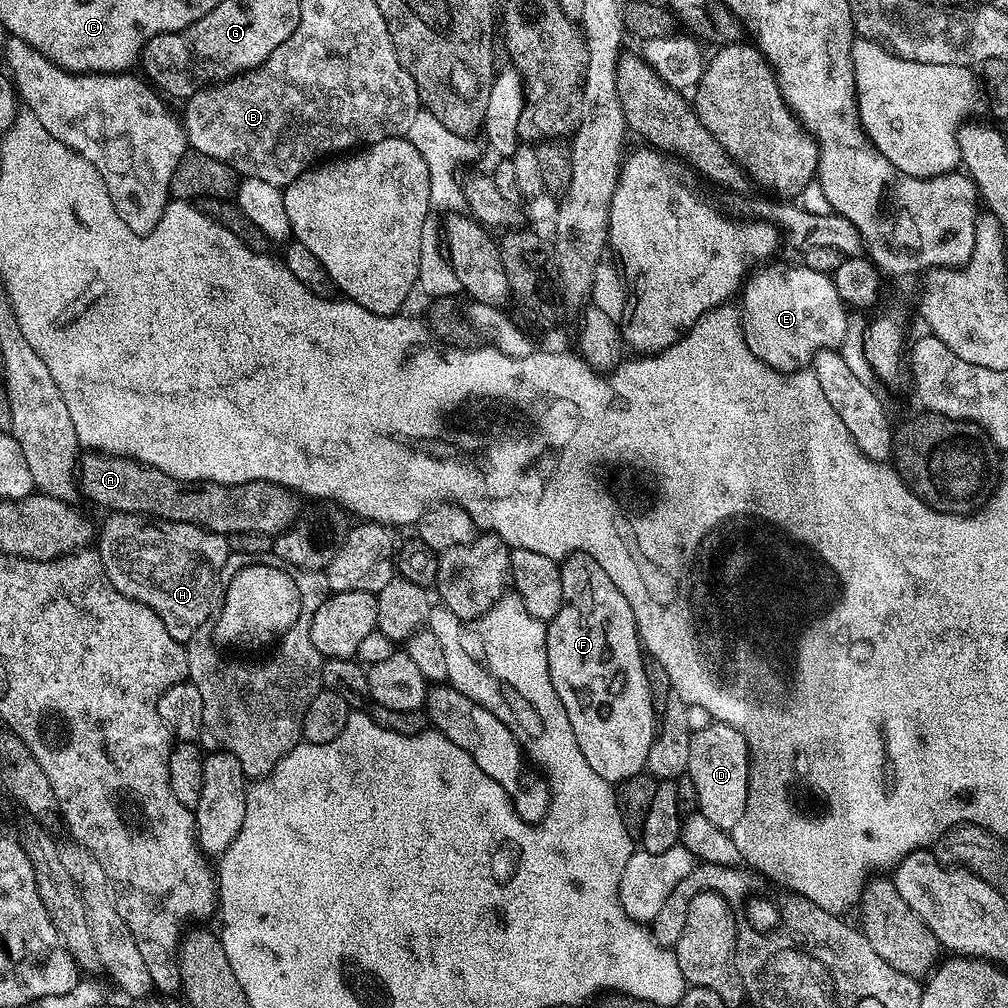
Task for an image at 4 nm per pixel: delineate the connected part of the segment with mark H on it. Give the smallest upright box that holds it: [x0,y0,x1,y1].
[98,511,230,645]

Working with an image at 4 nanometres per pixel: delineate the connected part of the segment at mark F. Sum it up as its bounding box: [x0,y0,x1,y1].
[546,550,658,786]

